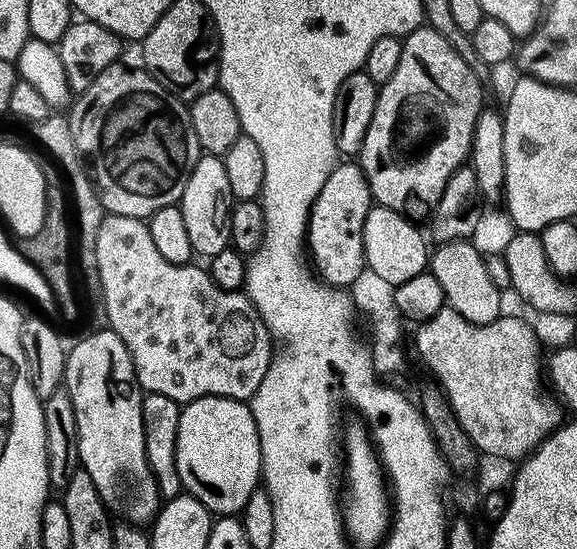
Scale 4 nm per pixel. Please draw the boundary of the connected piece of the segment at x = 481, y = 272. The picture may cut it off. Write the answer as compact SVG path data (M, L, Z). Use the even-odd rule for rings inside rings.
M468 239L438 243L431 252L431 271L435 278L439 278L439 286L443 286L446 305L472 324L490 324L501 317L501 290L497 288L491 268L485 262L486 257Z

